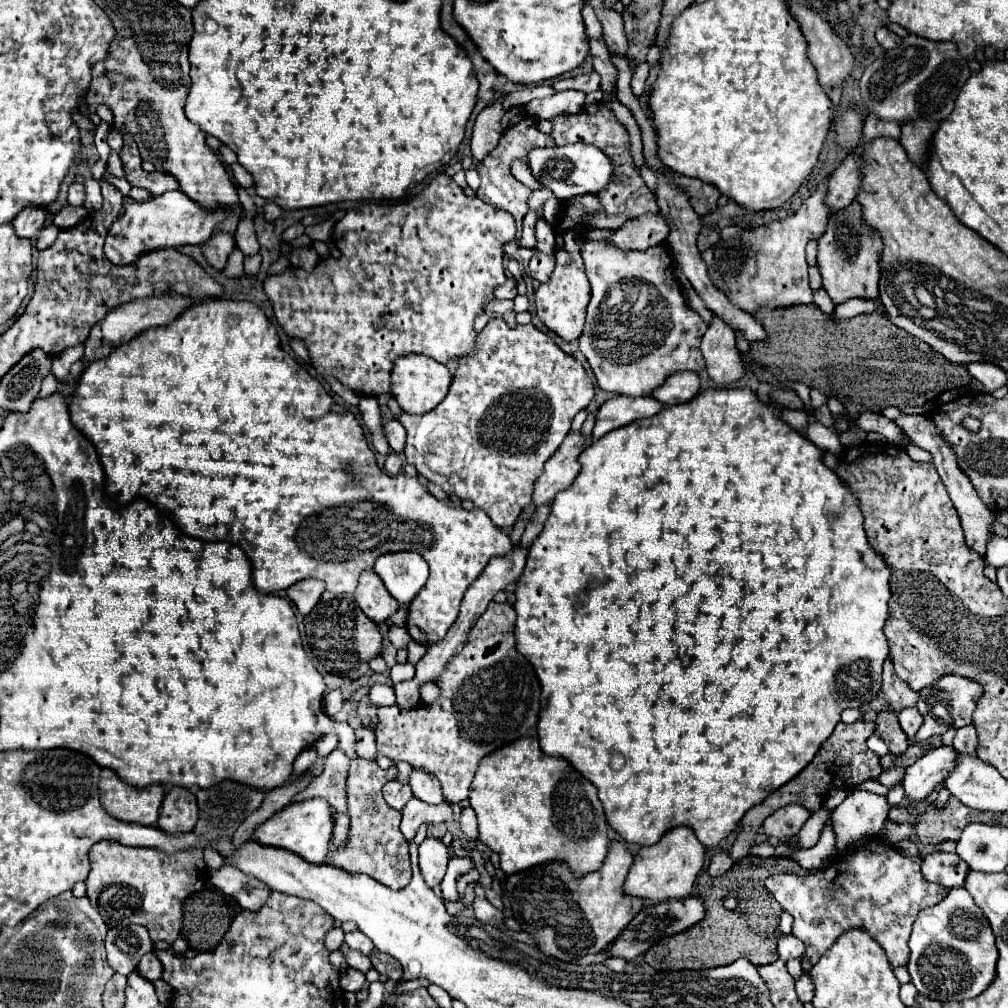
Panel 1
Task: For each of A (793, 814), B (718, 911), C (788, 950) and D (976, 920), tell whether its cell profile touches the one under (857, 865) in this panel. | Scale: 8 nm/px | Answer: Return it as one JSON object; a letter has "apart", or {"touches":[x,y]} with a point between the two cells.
{"A":"apart","B":{"touches":[770,893]},"C":{"touches":[802,942]},"D":{"touches":[914,921]}}

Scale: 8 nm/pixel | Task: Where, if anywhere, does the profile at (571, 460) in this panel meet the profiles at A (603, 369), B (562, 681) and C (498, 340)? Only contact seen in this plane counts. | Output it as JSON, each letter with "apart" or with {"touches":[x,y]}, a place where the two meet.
{"A":"apart","B":{"touches":[574,479]},"C":{"touches":[544,465]}}

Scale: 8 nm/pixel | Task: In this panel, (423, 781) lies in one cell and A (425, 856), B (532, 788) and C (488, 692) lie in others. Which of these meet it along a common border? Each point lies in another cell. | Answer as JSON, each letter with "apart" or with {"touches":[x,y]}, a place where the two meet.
{"A":"apart","B":"apart","C":{"touches":[435,777]}}

